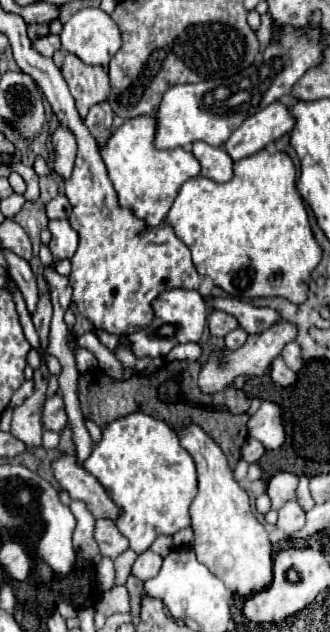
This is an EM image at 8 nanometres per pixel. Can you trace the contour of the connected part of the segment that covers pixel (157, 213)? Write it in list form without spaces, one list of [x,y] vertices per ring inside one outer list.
[[[137,116],[117,128],[111,134],[107,146],[101,150],[101,158],[119,196],[119,206],[131,210],[133,216],[143,220],[147,228],[157,228],[165,220],[179,186],[191,178],[197,178],[201,172],[199,160],[189,150],[157,150],[155,132],[155,116]]]

